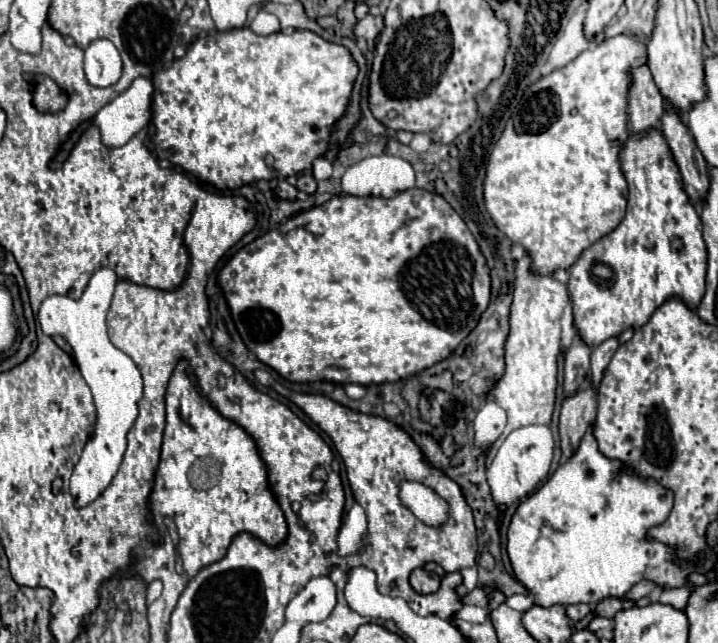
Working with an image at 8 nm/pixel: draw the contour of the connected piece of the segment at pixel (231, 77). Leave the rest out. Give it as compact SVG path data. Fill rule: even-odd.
M238 28L238 30L226 30L226 32L210 32L206 38L196 38L186 54L182 58L176 58L170 68L154 74L154 94L152 94L152 126L154 134L150 136L154 154L158 160L168 160L172 166L182 168L200 184L226 190L226 188L240 188L244 184L252 184L256 180L272 180L272 178L286 178L286 176L296 176L302 170L308 170L312 166L312 160L322 156L328 150L328 140L332 134L332 126L338 118L344 116L350 94L352 94L352 84L354 78L358 76L358 66L352 60L350 52L338 44L322 40L318 34L308 32L308 30L294 30L292 34L284 32L274 32L270 36L258 36L250 28Z

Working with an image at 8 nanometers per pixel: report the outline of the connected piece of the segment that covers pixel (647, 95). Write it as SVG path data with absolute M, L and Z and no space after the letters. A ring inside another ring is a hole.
M648 64L630 70L628 114L632 132L644 132L650 126L658 126L664 114L664 98L658 92Z

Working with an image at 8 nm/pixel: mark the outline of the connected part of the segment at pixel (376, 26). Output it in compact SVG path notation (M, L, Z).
M366 14L362 20L356 20L356 24L352 26L352 32L354 32L354 38L356 40L366 40L368 46L374 44L376 36L382 32L384 28L384 22L380 16L372 16L372 14Z

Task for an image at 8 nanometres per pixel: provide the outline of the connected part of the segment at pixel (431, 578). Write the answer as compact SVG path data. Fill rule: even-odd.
M418 568L410 574L410 586L418 594L432 594L440 588L440 576L434 572L426 572L424 568Z

